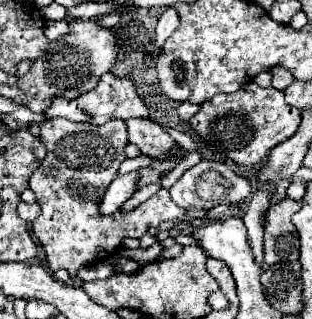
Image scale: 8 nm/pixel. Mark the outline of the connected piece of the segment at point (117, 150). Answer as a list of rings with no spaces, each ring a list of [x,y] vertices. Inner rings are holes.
[[[46,119],[46,121],[40,123],[40,141],[46,147],[48,155],[42,161],[42,165],[30,177],[30,189],[34,191],[38,205],[42,207],[42,213],[32,223],[32,231],[40,239],[40,243],[44,245],[46,257],[48,257],[48,267],[52,271],[66,269],[70,273],[70,277],[76,277],[76,273],[82,267],[108,259],[114,253],[114,249],[118,249],[122,245],[124,237],[140,239],[150,227],[158,227],[164,221],[176,221],[176,219],[180,221],[180,219],[186,217],[186,209],[178,207],[172,201],[169,190],[163,187],[128,213],[122,213],[122,215],[114,213],[114,215],[108,215],[108,217],[98,215],[100,197],[104,195],[106,187],[116,177],[118,165],[126,159],[124,147],[126,147],[128,139],[126,139],[124,121],[112,119],[110,123],[104,123],[104,125],[90,125],[90,123],[74,123],[74,121],[66,121],[66,119]]]

